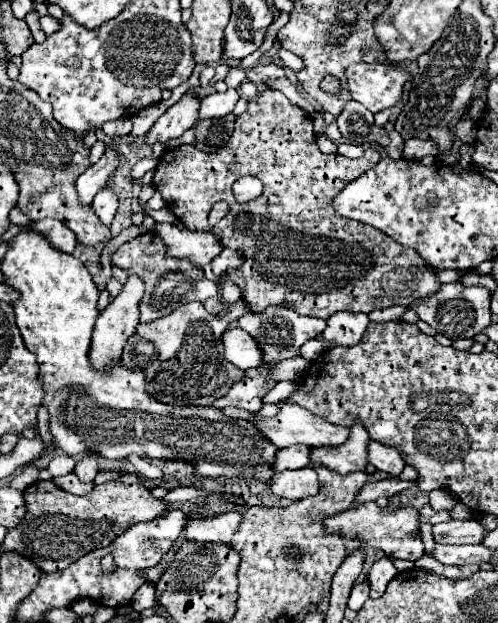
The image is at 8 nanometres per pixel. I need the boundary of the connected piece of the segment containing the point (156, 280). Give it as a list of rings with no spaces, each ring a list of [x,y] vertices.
[[[150,231],[150,235],[144,233],[144,235],[138,235],[136,239],[124,243],[112,255],[112,263],[120,265],[128,273],[136,273],[136,275],[140,275],[144,279],[146,295],[142,297],[142,303],[140,303],[140,321],[142,323],[154,321],[154,319],[158,319],[162,315],[168,315],[178,305],[190,303],[190,301],[200,301],[206,307],[206,311],[214,313],[214,315],[224,311],[224,303],[220,299],[216,283],[206,279],[204,271],[194,267],[192,263],[186,263],[184,259],[168,259],[166,251],[162,247],[162,241],[152,231]]]

